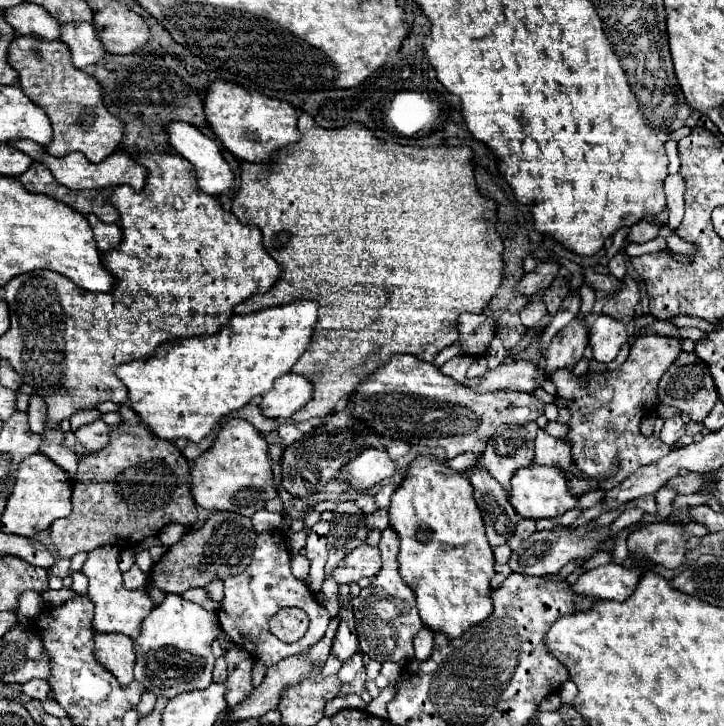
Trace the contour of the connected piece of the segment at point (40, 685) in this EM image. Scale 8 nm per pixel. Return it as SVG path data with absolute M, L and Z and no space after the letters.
M33 679L29 683L23 685L23 693L33 697L33 699L41 699L45 701L47 699L47 693L49 693L49 683L45 683L45 679Z

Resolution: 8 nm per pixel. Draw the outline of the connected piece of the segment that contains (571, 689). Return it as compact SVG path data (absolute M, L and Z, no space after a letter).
M565 681L565 683L561 685L561 691L559 691L559 695L561 695L561 701L563 701L563 705L569 705L569 707L573 707L573 701L575 701L575 697L577 697L577 687L573 685L573 681Z

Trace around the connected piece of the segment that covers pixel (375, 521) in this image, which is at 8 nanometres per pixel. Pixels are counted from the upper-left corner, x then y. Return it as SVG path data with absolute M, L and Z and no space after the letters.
M377 509L373 515L371 515L371 519L367 519L367 523L369 523L369 529L383 529L385 527L385 523L389 523L389 511L387 509Z

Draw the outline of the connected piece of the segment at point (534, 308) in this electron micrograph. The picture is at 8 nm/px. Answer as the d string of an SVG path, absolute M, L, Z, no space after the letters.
M539 301L539 303L527 303L525 309L521 311L521 323L523 323L527 329L531 329L531 327L535 327L545 315L547 315L547 307L545 307L543 301Z

